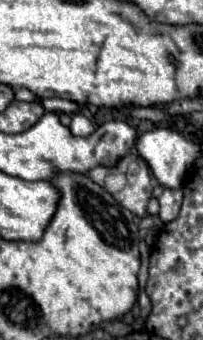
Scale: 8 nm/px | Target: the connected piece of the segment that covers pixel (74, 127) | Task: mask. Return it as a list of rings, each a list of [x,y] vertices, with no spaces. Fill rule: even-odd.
[[[74,114],[74,116],[72,116],[70,130],[72,130],[76,136],[86,136],[88,132],[94,130],[94,124],[92,124],[84,114]]]

